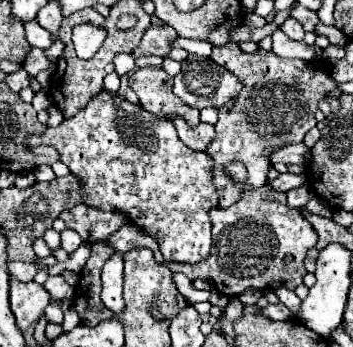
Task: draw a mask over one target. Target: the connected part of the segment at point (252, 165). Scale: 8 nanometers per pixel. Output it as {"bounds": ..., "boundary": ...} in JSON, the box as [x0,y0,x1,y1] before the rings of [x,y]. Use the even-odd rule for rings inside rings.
{"bounds":[205,43,337,209],"boundary":[[[237,43],[213,47],[211,59],[237,75],[239,83],[243,85],[237,101],[221,107],[215,127],[215,139],[205,151],[215,164],[212,174],[219,193],[219,207],[227,209],[239,199],[239,191],[233,187],[231,179],[221,173],[223,165],[233,159],[241,159],[249,171],[249,183],[253,187],[267,185],[267,173],[271,169],[269,151],[273,151],[273,147],[301,143],[305,133],[317,125],[315,111],[319,109],[319,101],[323,101],[329,91],[337,89],[337,83],[333,81],[331,71],[325,63],[281,59],[263,49],[257,49],[255,53],[243,53]]]}

